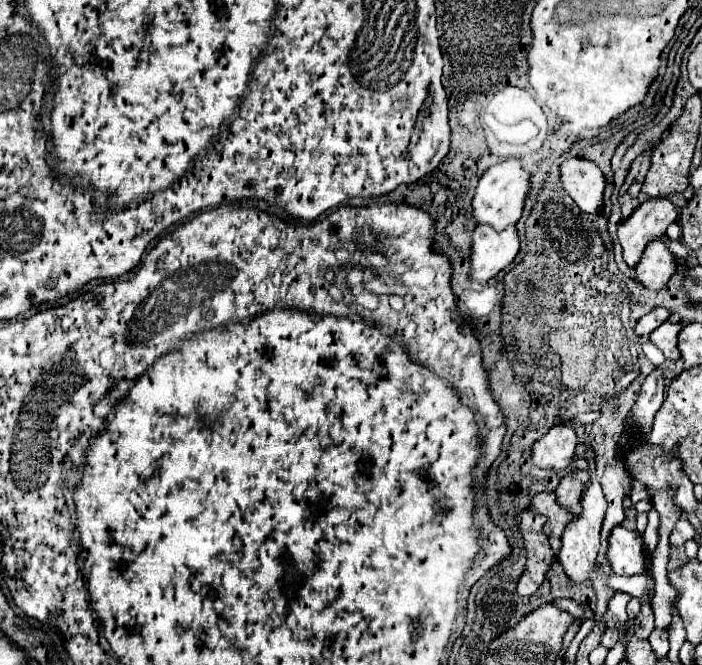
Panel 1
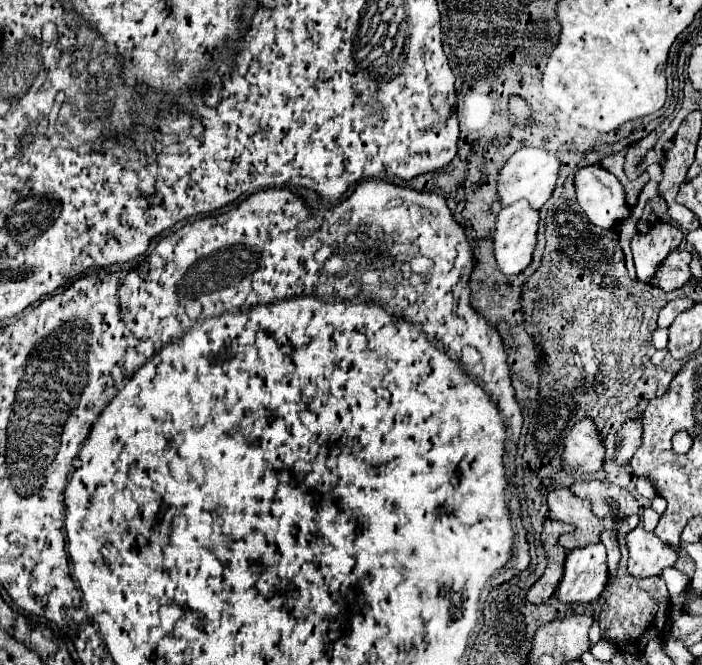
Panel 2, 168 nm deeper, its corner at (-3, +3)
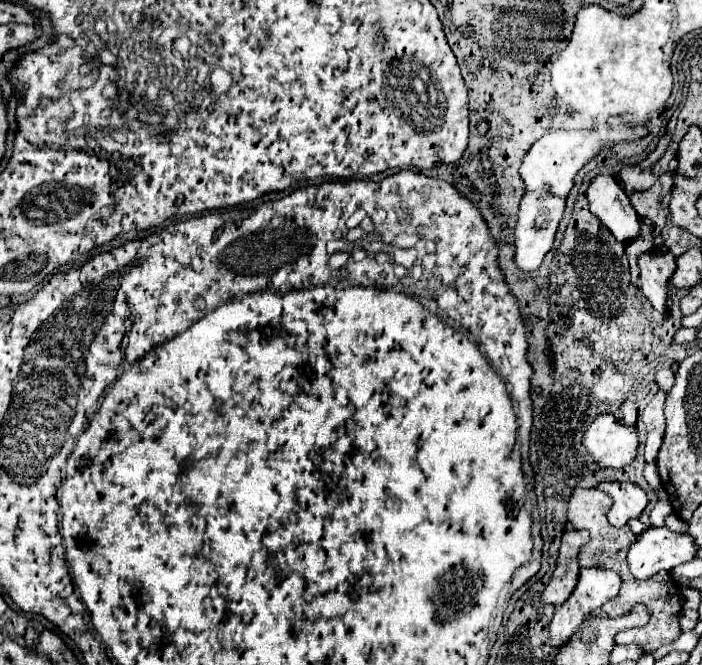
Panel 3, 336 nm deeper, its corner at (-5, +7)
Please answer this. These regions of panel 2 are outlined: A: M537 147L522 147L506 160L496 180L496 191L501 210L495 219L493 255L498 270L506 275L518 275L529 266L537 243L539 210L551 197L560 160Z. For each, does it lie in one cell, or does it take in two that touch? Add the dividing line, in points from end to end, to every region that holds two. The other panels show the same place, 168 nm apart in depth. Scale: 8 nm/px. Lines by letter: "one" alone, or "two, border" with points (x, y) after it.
A: two, border (501, 208), (523, 198), (533, 208), (538, 210)

